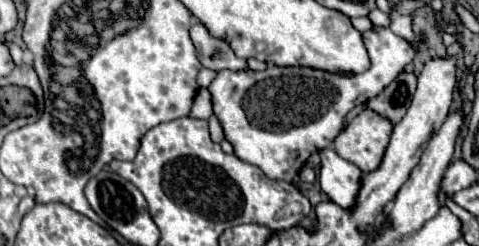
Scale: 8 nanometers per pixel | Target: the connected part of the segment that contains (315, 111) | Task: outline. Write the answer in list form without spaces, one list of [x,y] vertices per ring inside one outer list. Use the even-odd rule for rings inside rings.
[[[374,26],[374,30],[364,32],[364,44],[370,56],[370,68],[362,74],[330,74],[314,68],[282,68],[282,66],[268,66],[262,72],[254,70],[220,70],[212,84],[208,86],[210,100],[212,100],[212,110],[214,116],[220,120],[224,138],[234,146],[234,154],[248,162],[258,166],[268,178],[272,180],[286,180],[292,182],[292,178],[300,172],[300,168],[306,164],[306,160],[318,150],[332,146],[334,138],[342,130],[342,122],[346,114],[358,106],[364,104],[366,100],[374,98],[384,90],[416,56],[416,46],[408,44],[404,38],[396,36],[390,28],[380,28]]]

